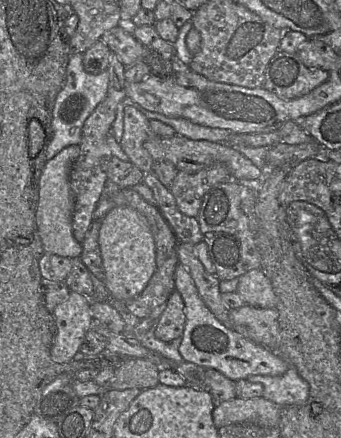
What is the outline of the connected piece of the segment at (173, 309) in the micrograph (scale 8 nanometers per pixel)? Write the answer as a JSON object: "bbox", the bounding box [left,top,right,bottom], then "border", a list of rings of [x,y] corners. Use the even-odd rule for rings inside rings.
{"bbox":[155,290,186,342],"border":[[[174,290],[166,302],[166,308],[157,320],[155,336],[170,342],[181,337],[186,323],[185,304],[181,294]]]}

